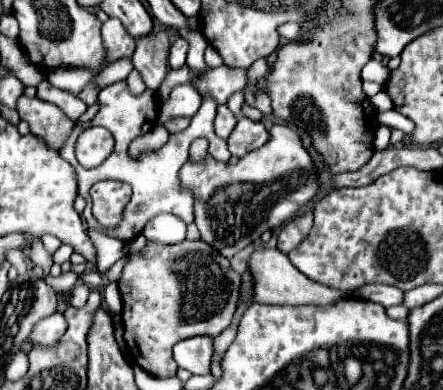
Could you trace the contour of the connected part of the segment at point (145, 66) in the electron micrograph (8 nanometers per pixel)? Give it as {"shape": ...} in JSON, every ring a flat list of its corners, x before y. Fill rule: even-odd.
{"shape":[[171,29,149,33,137,39,135,53,133,53,133,65,143,75,143,81,149,89,157,91,167,75,167,55,171,47]]}

